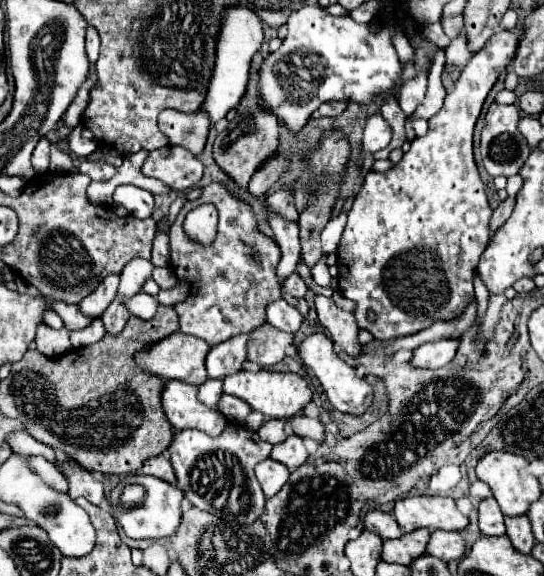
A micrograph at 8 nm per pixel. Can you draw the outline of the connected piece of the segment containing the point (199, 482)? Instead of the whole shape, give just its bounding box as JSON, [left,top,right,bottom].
[169,422,273,524]

